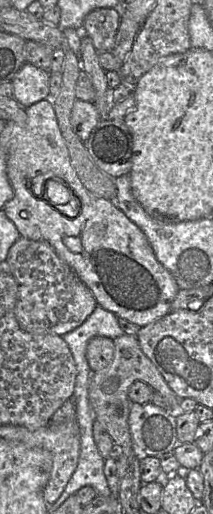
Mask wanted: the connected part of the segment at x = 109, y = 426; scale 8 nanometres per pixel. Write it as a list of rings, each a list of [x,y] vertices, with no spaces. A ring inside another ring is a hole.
[[[123,334],[114,339],[115,352],[112,362],[105,368],[93,372],[89,383],[89,400],[95,419],[105,427],[116,449],[134,449],[129,427],[131,401],[128,391],[135,381],[147,383],[154,391],[164,397],[170,410],[176,412],[180,399],[169,387],[162,374],[143,353],[136,336]]]

